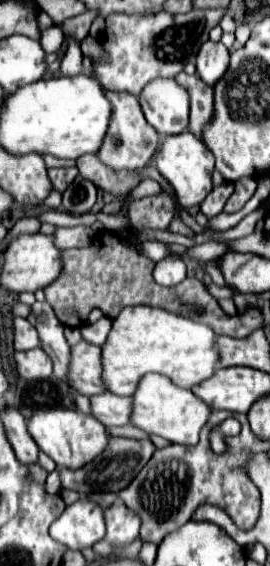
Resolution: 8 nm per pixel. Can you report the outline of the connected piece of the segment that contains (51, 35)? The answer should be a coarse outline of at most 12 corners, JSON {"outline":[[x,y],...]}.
{"outline":[[60,26],[40,32],[40,44],[48,54],[56,54],[64,42]]}

